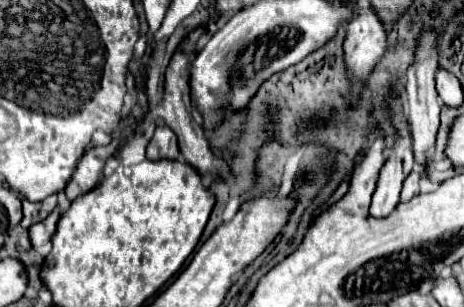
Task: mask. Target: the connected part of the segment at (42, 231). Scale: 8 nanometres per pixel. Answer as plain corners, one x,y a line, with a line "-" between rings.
56,206
52,216
48,216
48,220
42,220
40,224
34,224
30,228
30,240
32,240
32,246
36,248
36,252
40,252
40,254
50,252
52,238
56,234
56,226
58,226
60,216
62,216
62,210
60,210
60,206

